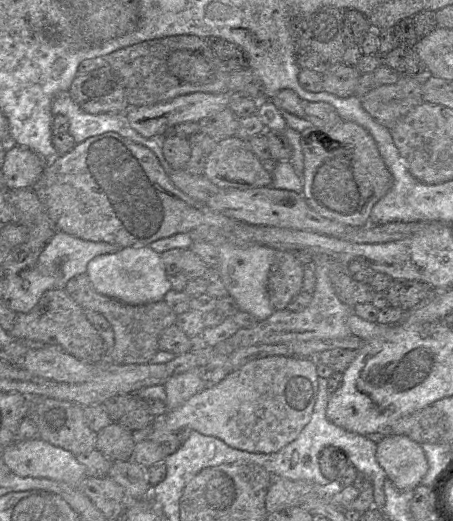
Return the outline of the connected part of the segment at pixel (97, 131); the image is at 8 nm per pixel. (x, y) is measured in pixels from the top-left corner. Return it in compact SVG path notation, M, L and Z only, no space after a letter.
M74 101L73 104L76 109L76 111L74 110L76 122L74 125L74 120L69 121L68 133L76 144L93 136L113 132L150 149L158 158L165 172L168 175L172 172L172 167L163 155L161 139L141 136L130 127L124 113L89 114L84 112Z

